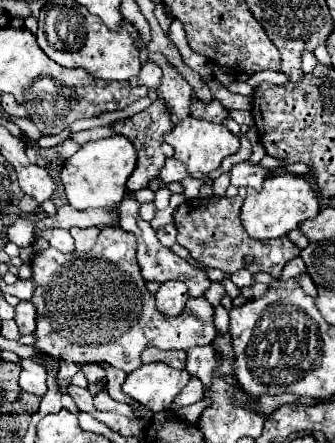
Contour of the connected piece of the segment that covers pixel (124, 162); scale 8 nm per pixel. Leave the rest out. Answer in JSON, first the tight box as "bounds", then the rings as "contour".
{"bounds":[59,134,137,210],"contour":[[[117,134],[83,144],[63,164],[63,168],[59,172],[59,178],[65,186],[67,202],[77,210],[87,210],[87,208],[111,210],[111,208],[119,206],[121,198],[125,198],[125,192],[127,192],[125,182],[135,168],[135,160],[137,160],[137,152],[135,152],[133,144],[127,138],[117,136]]]}

